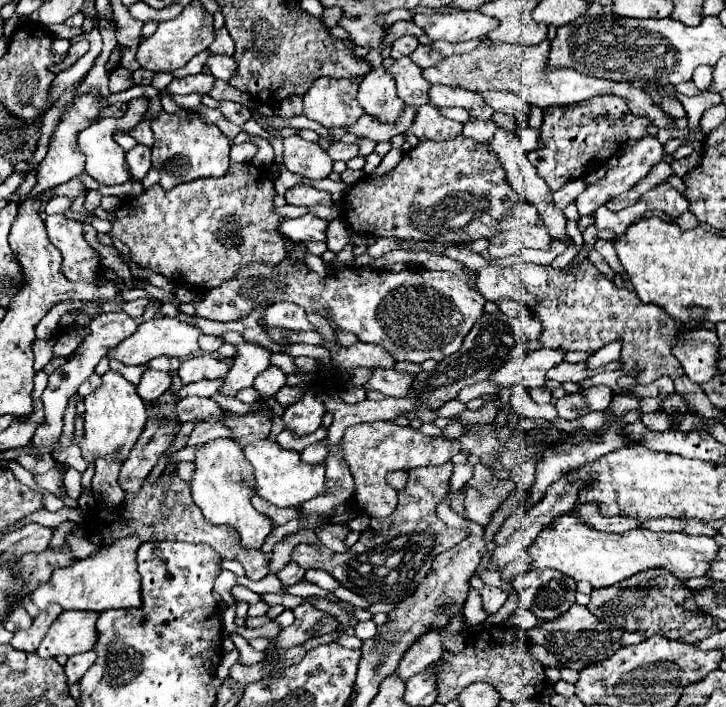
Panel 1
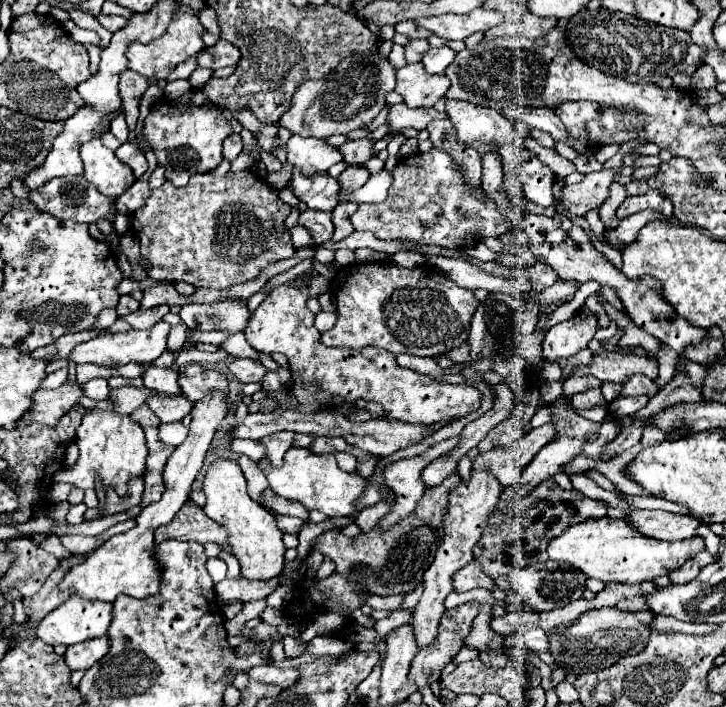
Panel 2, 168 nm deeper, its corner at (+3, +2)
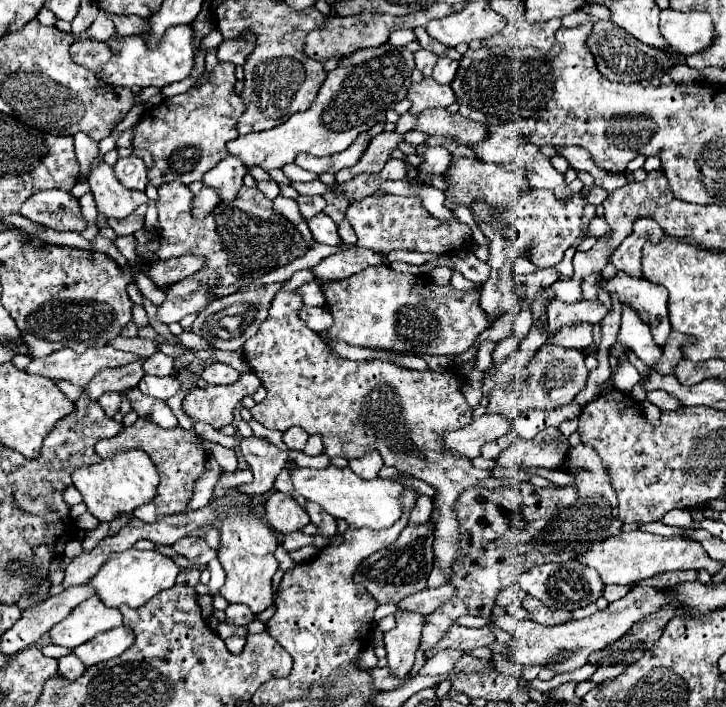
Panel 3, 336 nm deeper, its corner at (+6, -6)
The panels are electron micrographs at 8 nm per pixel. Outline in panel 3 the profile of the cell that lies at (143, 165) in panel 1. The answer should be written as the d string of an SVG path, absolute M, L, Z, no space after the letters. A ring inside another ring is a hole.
M127 156L127 158L119 158L117 164L113 166L115 176L123 182L123 186L127 188L135 188L135 190L145 190L147 186L147 168L143 164L141 158L137 156Z

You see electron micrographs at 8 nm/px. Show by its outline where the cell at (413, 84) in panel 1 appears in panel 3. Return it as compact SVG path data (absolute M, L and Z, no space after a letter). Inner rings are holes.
M423 78L421 82L413 82L407 98L411 100L411 114L419 114L425 108L447 108L455 102L455 94L449 84L441 86L433 78Z

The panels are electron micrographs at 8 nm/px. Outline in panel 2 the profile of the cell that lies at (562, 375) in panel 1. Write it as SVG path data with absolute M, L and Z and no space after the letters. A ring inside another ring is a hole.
M602 352L594 356L592 366L584 366L574 376L596 376L608 382L626 382L632 374L646 374L648 378L658 378L658 360L652 356Z

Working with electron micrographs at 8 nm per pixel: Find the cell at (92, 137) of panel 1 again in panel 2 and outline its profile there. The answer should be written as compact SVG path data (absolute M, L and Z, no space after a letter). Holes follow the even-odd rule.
M100 138L88 140L82 146L80 156L84 160L84 176L88 182L108 198L122 196L136 182L132 170L122 164L116 154L100 142Z

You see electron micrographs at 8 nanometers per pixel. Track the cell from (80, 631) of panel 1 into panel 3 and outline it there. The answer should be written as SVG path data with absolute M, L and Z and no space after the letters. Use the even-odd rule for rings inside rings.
M91 596L49 630L49 640L65 648L75 648L99 632L119 628L121 624L123 620L117 608L107 608L97 596Z

